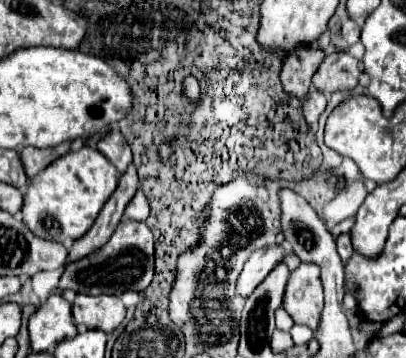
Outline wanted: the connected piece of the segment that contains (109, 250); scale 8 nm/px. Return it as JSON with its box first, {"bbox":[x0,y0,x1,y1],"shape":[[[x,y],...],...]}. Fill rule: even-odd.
{"bbox":[60,219,154,295],"shape":[[[124,219],[104,247],[64,267],[64,273],[60,277],[60,289],[74,289],[76,293],[86,293],[86,295],[100,295],[100,293],[122,295],[128,289],[132,291],[146,289],[152,283],[152,275],[154,275],[152,231],[144,223]]]}

